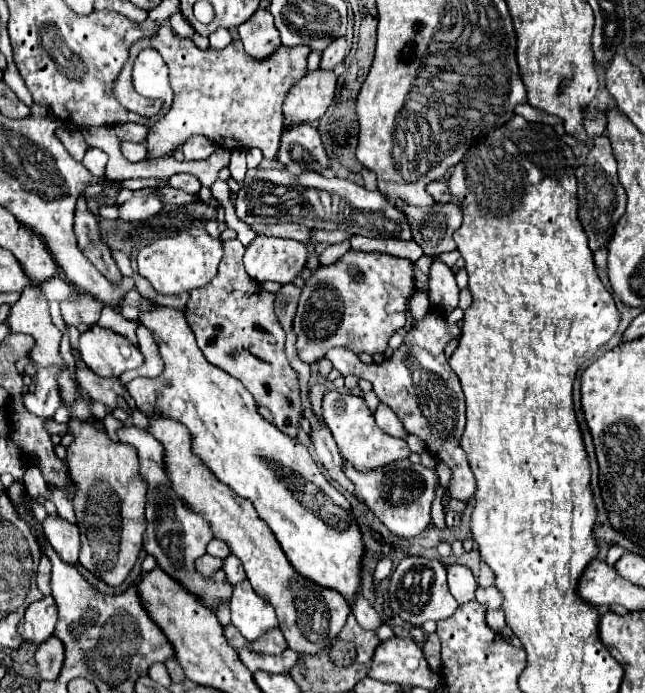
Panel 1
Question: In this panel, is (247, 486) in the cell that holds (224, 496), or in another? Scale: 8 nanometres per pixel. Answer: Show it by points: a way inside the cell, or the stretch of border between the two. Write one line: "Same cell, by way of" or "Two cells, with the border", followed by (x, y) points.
Two cells, with the border (205, 462), (222, 483), (230, 485), (240, 497), (249, 499), (256, 508), (258, 515), (265, 522)

